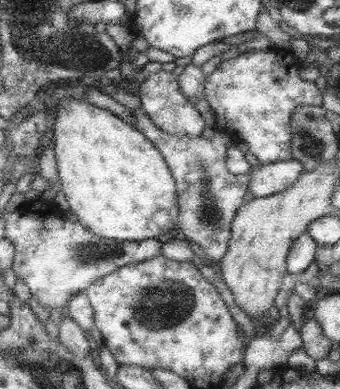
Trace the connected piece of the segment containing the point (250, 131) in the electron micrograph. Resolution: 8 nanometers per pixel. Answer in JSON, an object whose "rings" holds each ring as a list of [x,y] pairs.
{"rings":[[[269,48],[267,51],[258,50],[246,52],[240,56],[236,56],[236,58],[228,59],[226,61],[222,61],[216,71],[210,73],[205,76],[204,81],[204,98],[210,104],[210,108],[214,110],[216,124],[215,129],[222,131],[223,133],[229,134],[231,137],[237,139],[239,142],[244,143],[248,146],[248,150],[258,159],[260,165],[273,164],[278,162],[283,162],[286,160],[291,160],[291,141],[292,141],[292,132],[291,132],[291,118],[292,111],[301,107],[302,105],[312,105],[317,107],[322,107],[322,94],[320,90],[318,90],[318,86],[314,83],[314,81],[306,81],[303,80],[300,75],[298,75],[299,70],[302,67],[302,63],[296,58],[295,52],[292,49],[287,48]]]}

